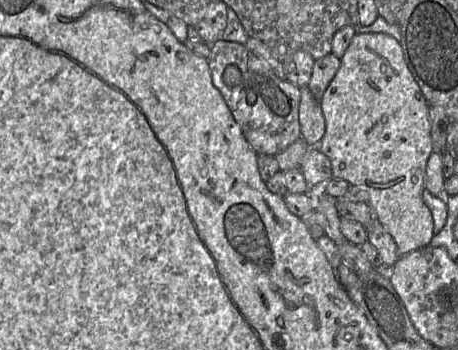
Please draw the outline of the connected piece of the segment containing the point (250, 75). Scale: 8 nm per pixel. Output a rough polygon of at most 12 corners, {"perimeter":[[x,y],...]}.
{"perimeter":[[244,44],[207,58],[256,154],[301,138],[300,87]]}

